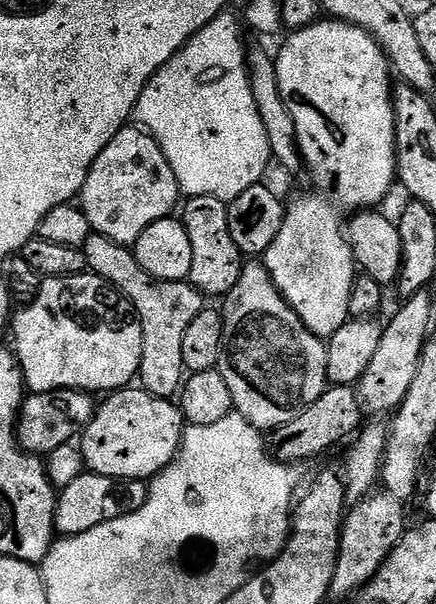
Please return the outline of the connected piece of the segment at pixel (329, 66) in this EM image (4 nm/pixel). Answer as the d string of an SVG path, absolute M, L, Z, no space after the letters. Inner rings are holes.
M320 20L286 36L287 43L275 58L277 84L297 128L299 155L303 157L306 173L311 173L319 190L286 203L281 232L277 232L277 240L273 240L261 261L271 273L275 287L283 293L283 299L297 316L301 316L305 328L326 340L351 318L349 296L357 277L357 267L351 244L347 241L345 219L356 212L378 207L375 205L397 182L393 71L387 54L374 36L351 22Z

